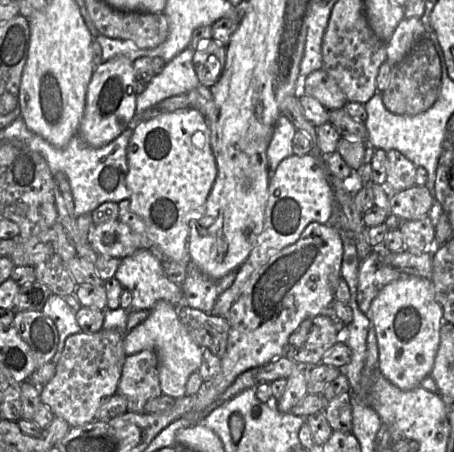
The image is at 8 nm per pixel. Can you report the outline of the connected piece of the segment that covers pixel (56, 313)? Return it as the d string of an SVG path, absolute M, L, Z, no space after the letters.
M51 294L43 306L42 312L53 320L59 333L57 352L52 359L52 363L57 363L67 338L81 332L76 320L76 310L66 302L64 297Z

